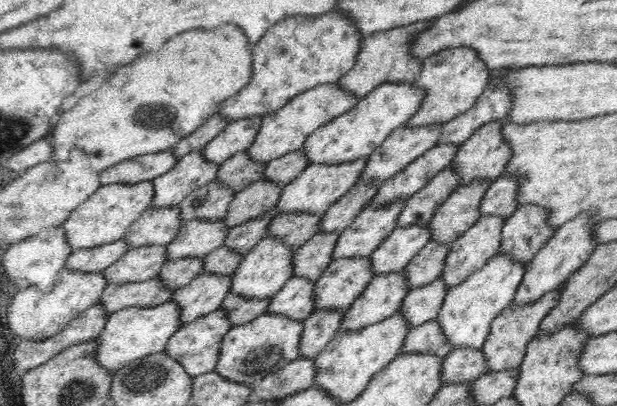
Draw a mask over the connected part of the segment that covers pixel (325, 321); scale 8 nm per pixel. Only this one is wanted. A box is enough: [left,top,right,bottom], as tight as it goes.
[300,310,344,358]

